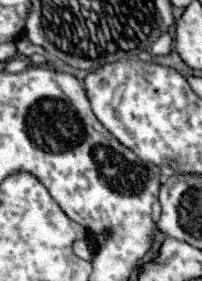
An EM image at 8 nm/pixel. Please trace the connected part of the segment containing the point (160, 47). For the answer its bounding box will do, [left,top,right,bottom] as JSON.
[151,33,173,57]

